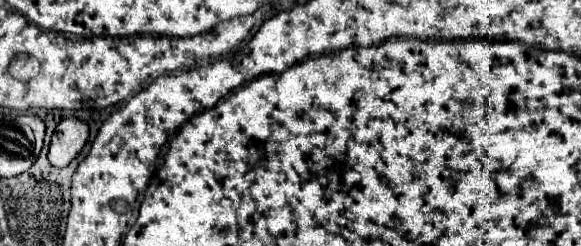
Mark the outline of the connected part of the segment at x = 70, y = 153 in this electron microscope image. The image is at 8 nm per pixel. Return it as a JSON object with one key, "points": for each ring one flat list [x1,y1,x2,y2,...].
{"points":[[68,117,62,119,52,135,48,159,54,167,66,167,86,145,90,129,84,121]]}

